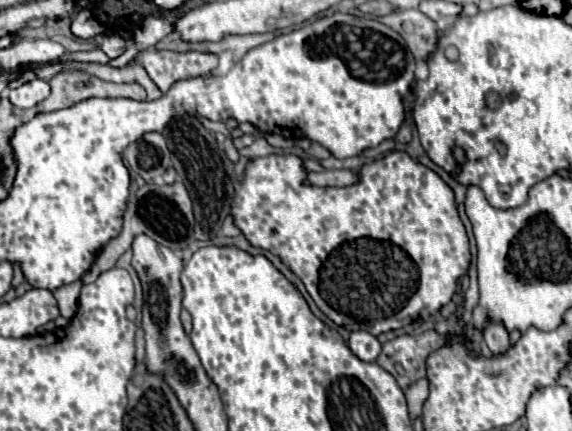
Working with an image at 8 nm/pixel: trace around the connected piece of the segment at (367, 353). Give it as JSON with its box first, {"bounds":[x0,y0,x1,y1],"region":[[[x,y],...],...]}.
{"bounds":[348,331,382,361],"region":[[[354,331],[348,339],[348,347],[362,361],[376,361],[382,351],[380,341],[368,331]]]}

